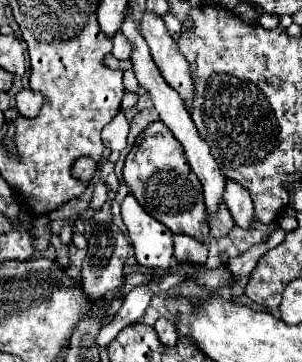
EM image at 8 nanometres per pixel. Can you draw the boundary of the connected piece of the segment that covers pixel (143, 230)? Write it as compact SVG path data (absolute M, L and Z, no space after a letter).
M126 195L122 201L122 219L128 227L134 255L140 267L170 269L176 265L172 255L172 233L166 225L146 215L134 195Z

